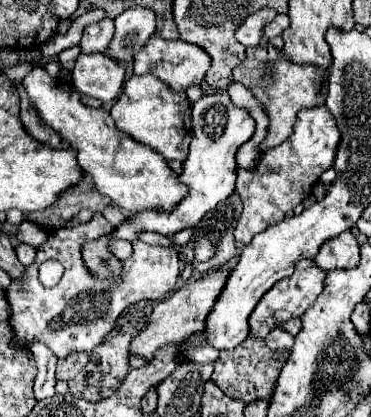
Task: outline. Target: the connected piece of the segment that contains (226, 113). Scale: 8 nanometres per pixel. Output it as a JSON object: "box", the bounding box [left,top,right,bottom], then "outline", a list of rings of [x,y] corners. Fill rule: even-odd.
{"box":[82,93,254,285],"outline":[[[214,93],[214,95],[204,95],[200,101],[194,103],[192,107],[192,143],[188,151],[188,159],[182,165],[182,171],[178,175],[178,181],[188,187],[186,197],[174,207],[170,213],[162,213],[156,209],[148,211],[138,211],[130,219],[126,219],[122,225],[118,225],[112,233],[88,241],[82,249],[82,261],[88,271],[98,275],[98,279],[110,279],[110,285],[118,285],[120,277],[124,275],[122,271],[122,261],[116,259],[116,255],[108,249],[112,241],[116,239],[126,239],[126,241],[138,241],[140,233],[162,233],[172,237],[174,233],[194,227],[208,211],[212,211],[222,199],[232,195],[234,183],[236,183],[236,151],[242,143],[246,143],[254,133],[254,121],[252,117],[234,107],[228,93]],[[102,261],[108,261],[108,265],[100,265]]]}

